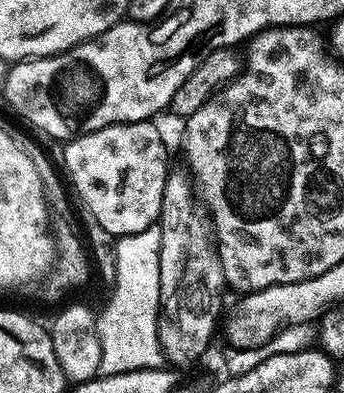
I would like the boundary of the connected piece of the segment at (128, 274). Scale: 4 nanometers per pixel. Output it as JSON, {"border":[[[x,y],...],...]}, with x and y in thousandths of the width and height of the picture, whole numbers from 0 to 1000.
{"border":[[[468,578],[407,585],[407,595],[340,603],[331,623],[337,707],[326,718],[331,746],[320,766],[282,796],[291,860],[291,947],[334,957],[363,947],[404,947],[433,936],[468,936],[477,926],[459,809],[471,781],[465,758],[465,626]]]}

